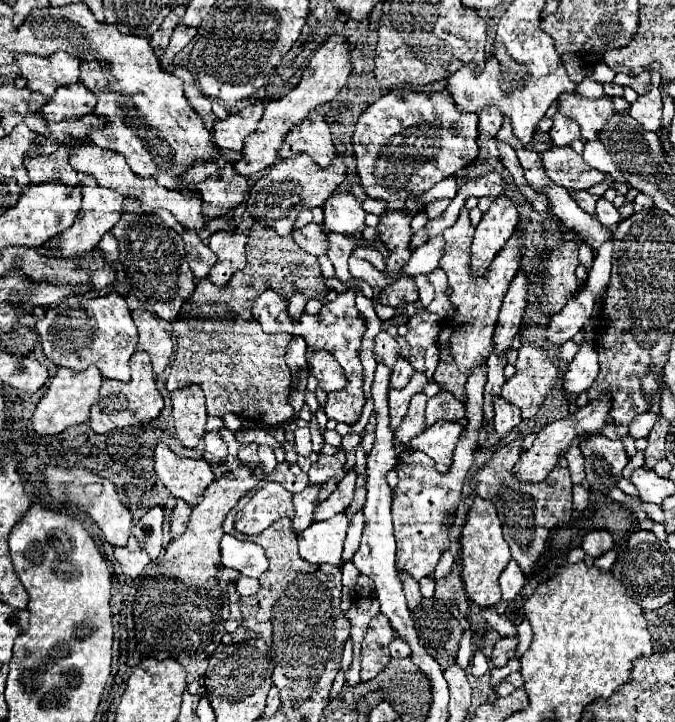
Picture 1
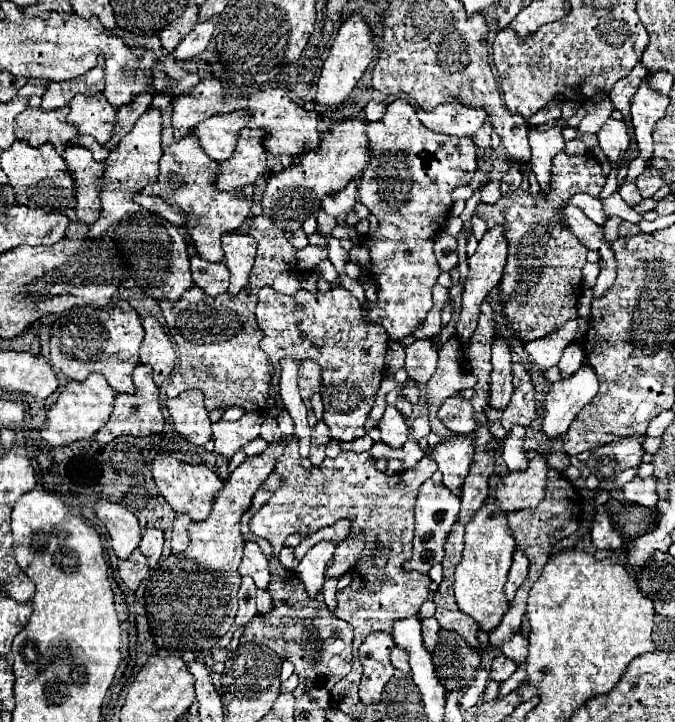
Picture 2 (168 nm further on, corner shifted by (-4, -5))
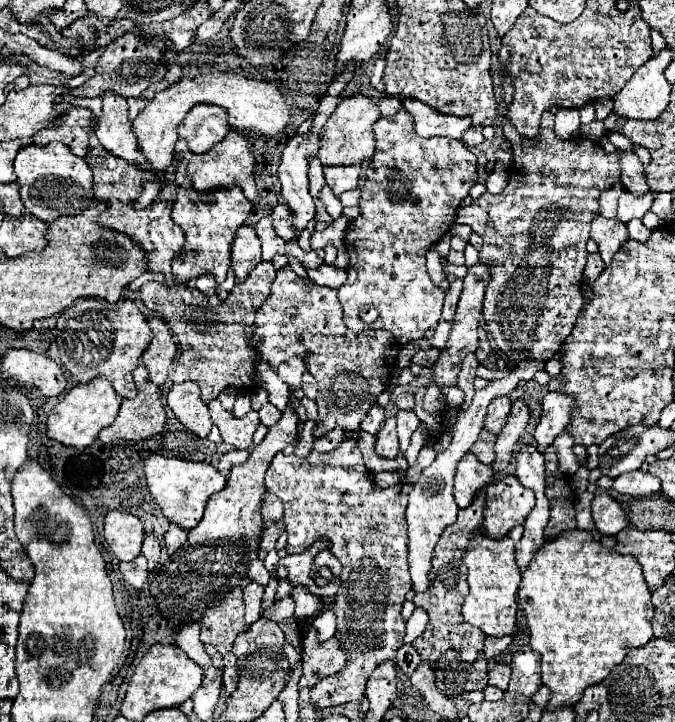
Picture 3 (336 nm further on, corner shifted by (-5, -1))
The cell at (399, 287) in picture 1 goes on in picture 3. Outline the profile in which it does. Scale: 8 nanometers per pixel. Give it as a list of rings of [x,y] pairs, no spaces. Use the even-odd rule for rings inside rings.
[[[400,108],[390,118],[380,118],[374,124],[376,152],[366,170],[366,180],[360,196],[360,216],[348,224],[346,230],[346,252],[350,256],[348,278],[340,290],[340,304],[344,308],[344,324],[352,332],[362,330],[388,330],[400,344],[424,338],[428,328],[436,328],[444,304],[444,290],[434,286],[426,272],[426,252],[454,226],[460,200],[468,196],[468,190],[476,184],[476,156],[460,140],[452,138],[422,138],[414,130],[414,118]],[[362,308],[376,308],[380,312],[378,320],[366,324],[360,318]]]

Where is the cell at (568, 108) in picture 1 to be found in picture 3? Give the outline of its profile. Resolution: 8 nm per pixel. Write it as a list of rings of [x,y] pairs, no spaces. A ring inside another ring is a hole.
[[[618,150],[620,156],[620,166],[622,166],[622,184],[626,190],[634,192],[634,194],[642,194],[648,192],[648,184],[644,180],[644,166],[638,160],[638,156],[630,150]]]

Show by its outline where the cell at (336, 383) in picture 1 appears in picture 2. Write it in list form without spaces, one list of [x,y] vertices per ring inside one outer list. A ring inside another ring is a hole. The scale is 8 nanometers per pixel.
[[[303,360],[299,364],[299,394],[303,400],[309,400],[315,392],[319,392],[319,382],[321,382],[321,370],[313,360]]]

